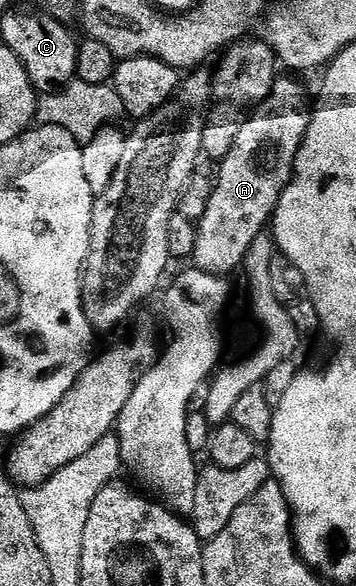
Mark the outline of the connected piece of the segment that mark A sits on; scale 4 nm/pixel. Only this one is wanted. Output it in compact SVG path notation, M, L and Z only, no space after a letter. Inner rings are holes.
M279 76L271 95L254 107L251 119L248 117L240 125L229 156L218 163L219 179L214 179L209 208L205 208L205 216L197 223L194 269L231 276L242 267L253 240L268 229L277 204L283 201L283 193L291 185L297 152L311 123L312 109L312 103L307 103L306 88L291 78Z

